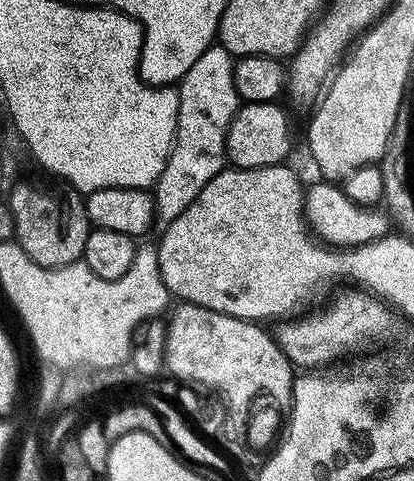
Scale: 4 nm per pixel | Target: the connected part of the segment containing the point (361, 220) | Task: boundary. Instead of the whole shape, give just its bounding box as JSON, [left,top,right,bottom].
[303,180,393,248]

